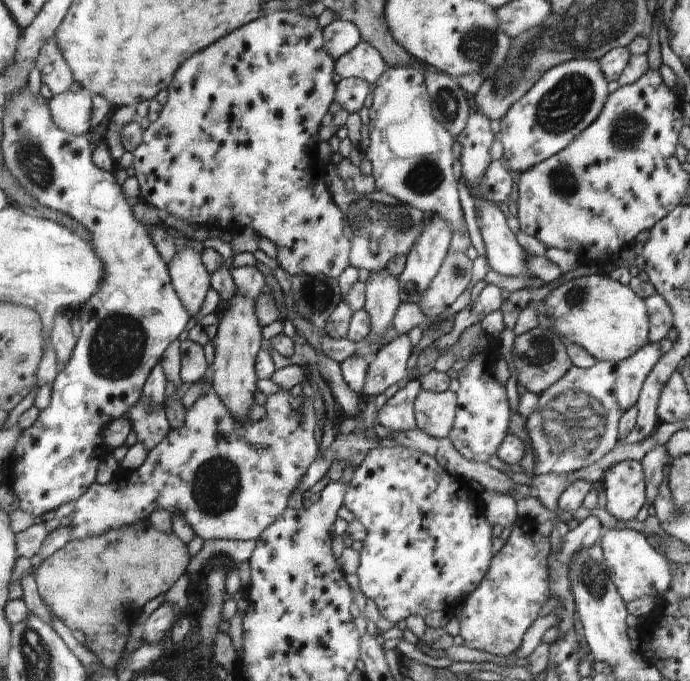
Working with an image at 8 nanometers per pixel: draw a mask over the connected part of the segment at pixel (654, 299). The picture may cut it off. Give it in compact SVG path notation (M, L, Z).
M656 292L644 302L649 318L648 340L650 343L658 343L666 337L668 330L673 327L670 305Z

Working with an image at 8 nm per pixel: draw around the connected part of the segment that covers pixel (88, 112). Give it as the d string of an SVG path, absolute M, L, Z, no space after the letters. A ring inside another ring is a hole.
M68 92L51 96L49 102L54 120L60 128L73 135L91 135L94 100L84 92Z

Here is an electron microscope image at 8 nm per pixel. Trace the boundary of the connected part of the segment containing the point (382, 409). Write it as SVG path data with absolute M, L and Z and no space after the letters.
M414 378L404 382L392 397L379 404L375 424L393 431L416 429L413 404L421 389L421 382Z

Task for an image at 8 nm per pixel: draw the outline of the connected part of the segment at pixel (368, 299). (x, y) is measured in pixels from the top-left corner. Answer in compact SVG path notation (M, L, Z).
M386 267L369 271L363 307L370 317L371 332L366 339L373 343L384 336L392 327L392 319L400 303L399 280Z

